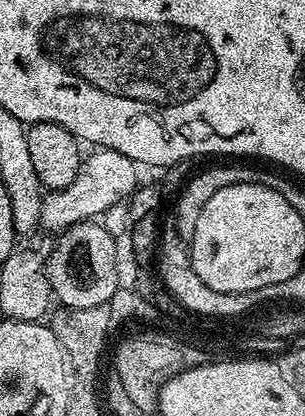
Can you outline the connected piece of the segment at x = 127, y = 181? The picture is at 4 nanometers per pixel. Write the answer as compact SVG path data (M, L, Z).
M111 148L95 150L92 156L82 157L80 172L76 178L59 191L48 191L41 202L41 218L39 228L48 228L52 234L58 234L74 224L81 224L85 220L95 220L102 217L114 204L122 204L130 197L136 188L140 187L140 169L135 161L125 154L114 152Z

